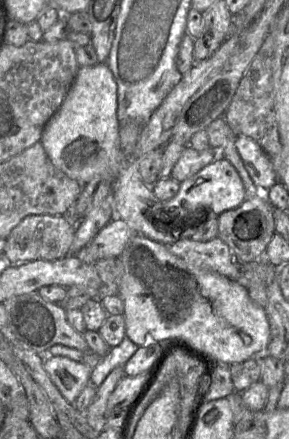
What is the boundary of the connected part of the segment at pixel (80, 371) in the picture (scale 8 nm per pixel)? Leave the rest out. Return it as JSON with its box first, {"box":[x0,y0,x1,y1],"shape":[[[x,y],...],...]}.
{"box":[43,356,93,404],"shape":[[[45,356],[43,367],[61,395],[71,404],[90,382],[93,370],[64,356]]]}

